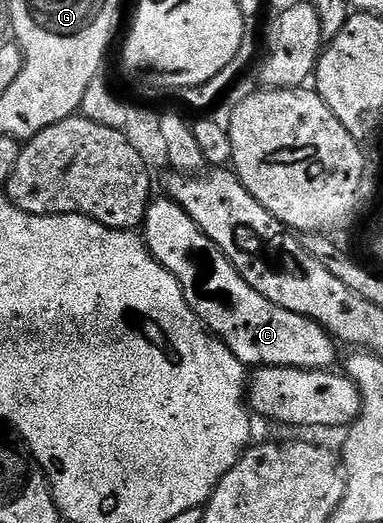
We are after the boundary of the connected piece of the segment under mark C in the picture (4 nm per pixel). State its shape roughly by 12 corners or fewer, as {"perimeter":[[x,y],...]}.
{"perimeter":[[167,198],[142,235],[244,365],[328,370],[322,325],[258,294]]}

